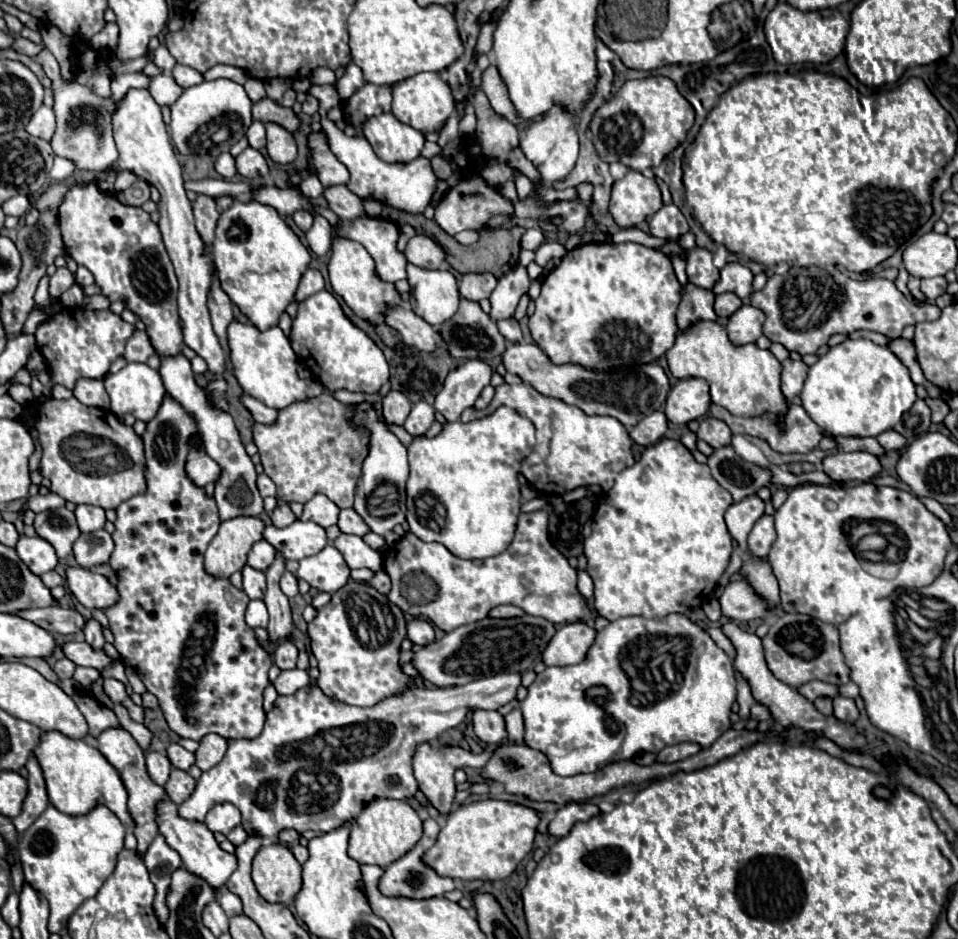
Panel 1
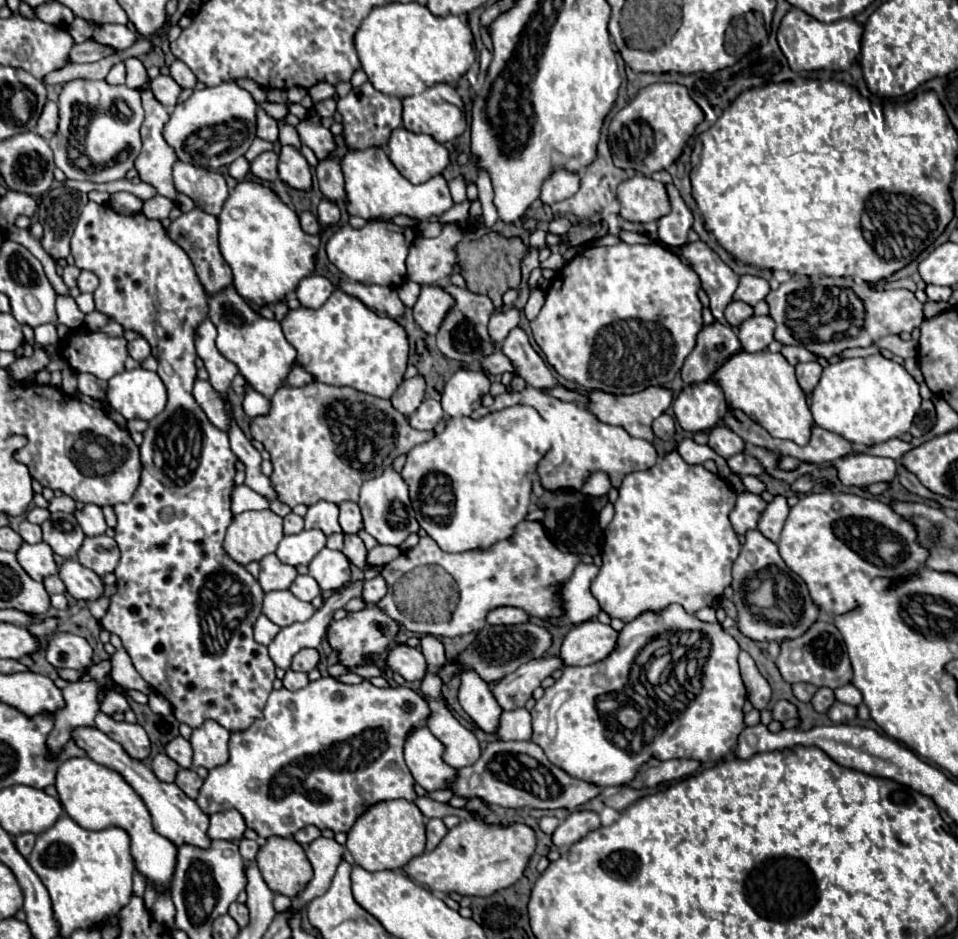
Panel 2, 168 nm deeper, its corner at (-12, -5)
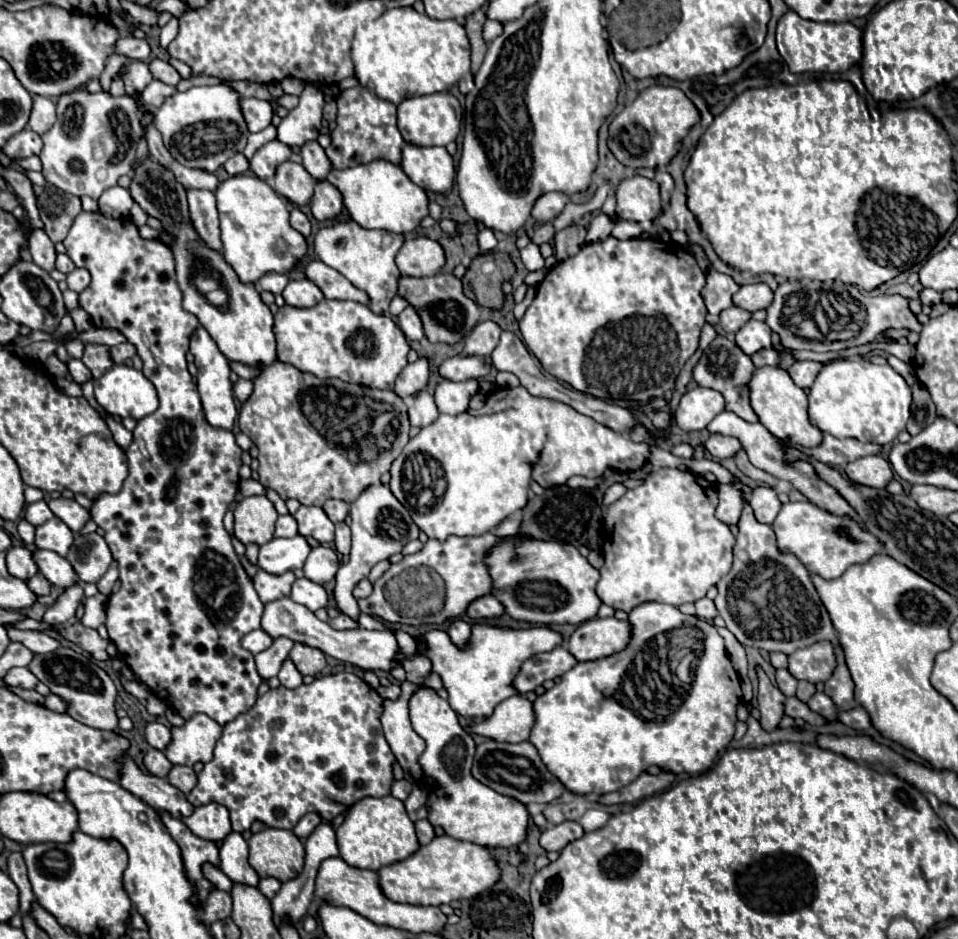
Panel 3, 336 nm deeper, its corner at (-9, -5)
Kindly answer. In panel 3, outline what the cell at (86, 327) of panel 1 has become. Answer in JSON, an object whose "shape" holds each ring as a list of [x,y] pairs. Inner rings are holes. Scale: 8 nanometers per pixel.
{"shape":[[[86,343],[82,363],[92,371],[94,379],[102,377],[114,365],[112,355],[110,355],[110,347],[108,345],[98,345],[98,343]]]}

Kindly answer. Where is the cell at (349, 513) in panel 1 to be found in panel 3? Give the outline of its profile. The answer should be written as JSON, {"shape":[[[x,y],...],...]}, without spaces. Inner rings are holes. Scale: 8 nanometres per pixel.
{"shape":[[[330,499],[330,501],[326,501],[322,507],[324,507],[324,511],[326,511],[326,515],[330,517],[332,523],[340,523],[340,521],[344,521],[344,519],[348,517],[348,513],[350,513],[350,505],[348,505],[346,501]]]}

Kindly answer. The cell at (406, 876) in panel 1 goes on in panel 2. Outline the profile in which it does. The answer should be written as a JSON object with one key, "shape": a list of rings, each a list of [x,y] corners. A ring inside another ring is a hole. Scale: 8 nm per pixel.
{"shape":[[[429,819],[427,825],[425,825],[425,829],[427,829],[427,851],[431,851],[445,837],[447,827],[443,825],[441,819]]]}

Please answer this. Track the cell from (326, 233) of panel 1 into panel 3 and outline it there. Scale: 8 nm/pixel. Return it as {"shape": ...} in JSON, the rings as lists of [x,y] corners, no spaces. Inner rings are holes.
{"shape":[[[320,181],[320,183],[316,183],[310,207],[312,207],[312,215],[318,221],[326,221],[326,219],[332,219],[334,215],[338,215],[344,205],[342,205],[342,197],[340,197],[338,189],[334,185],[330,185],[328,181]]]}

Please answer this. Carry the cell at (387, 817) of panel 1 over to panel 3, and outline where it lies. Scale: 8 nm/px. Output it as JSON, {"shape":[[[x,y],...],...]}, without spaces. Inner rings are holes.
{"shape":[[[364,797],[348,811],[344,823],[336,829],[340,857],[358,869],[372,869],[378,871],[380,867],[392,865],[416,853],[418,837],[414,831],[414,823],[410,821],[406,807],[400,799],[388,797]]]}

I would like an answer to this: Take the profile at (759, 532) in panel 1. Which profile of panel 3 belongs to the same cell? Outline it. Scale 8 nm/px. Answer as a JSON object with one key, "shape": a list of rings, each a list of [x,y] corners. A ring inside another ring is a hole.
{"shape":[[[754,487],[752,495],[748,495],[748,503],[754,509],[756,519],[764,525],[772,525],[782,509],[782,503],[772,487]]]}

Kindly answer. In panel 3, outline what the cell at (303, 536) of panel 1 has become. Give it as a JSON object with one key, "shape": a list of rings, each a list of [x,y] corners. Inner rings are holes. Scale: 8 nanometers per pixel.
{"shape":[[[302,535],[290,539],[272,539],[260,547],[258,567],[262,567],[268,573],[280,575],[302,567],[308,553],[310,553],[310,545]]]}

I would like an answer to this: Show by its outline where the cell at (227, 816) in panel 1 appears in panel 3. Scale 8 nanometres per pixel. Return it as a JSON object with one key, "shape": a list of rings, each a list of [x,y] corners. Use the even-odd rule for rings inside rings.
{"shape":[[[216,803],[196,807],[194,813],[184,819],[184,823],[200,839],[222,841],[224,837],[228,837],[228,833],[232,833],[228,809]]]}

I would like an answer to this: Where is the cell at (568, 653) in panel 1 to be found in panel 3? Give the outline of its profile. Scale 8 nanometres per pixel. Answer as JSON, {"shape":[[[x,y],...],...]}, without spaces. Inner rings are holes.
{"shape":[[[594,617],[582,623],[568,639],[568,651],[576,661],[594,661],[622,651],[630,641],[628,621]]]}

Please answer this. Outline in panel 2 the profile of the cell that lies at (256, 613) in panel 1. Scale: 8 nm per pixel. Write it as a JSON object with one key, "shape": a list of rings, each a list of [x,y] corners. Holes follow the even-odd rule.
{"shape":[[[261,615],[255,623],[255,641],[261,645],[269,645],[271,639],[279,633],[279,627],[275,623],[271,623],[265,615]]]}

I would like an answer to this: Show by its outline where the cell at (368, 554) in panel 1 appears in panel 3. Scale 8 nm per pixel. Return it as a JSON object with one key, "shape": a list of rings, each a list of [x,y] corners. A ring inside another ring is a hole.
{"shape":[[[336,523],[336,539],[334,539],[334,545],[336,549],[342,553],[342,555],[348,555],[350,553],[350,527],[346,523]]]}

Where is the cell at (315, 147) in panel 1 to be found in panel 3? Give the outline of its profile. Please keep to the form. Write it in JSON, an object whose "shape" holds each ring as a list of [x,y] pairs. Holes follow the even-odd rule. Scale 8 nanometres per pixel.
{"shape":[[[306,83],[298,107],[294,107],[278,125],[278,141],[288,147],[302,147],[308,141],[316,141],[322,129],[324,93],[318,85]]]}

